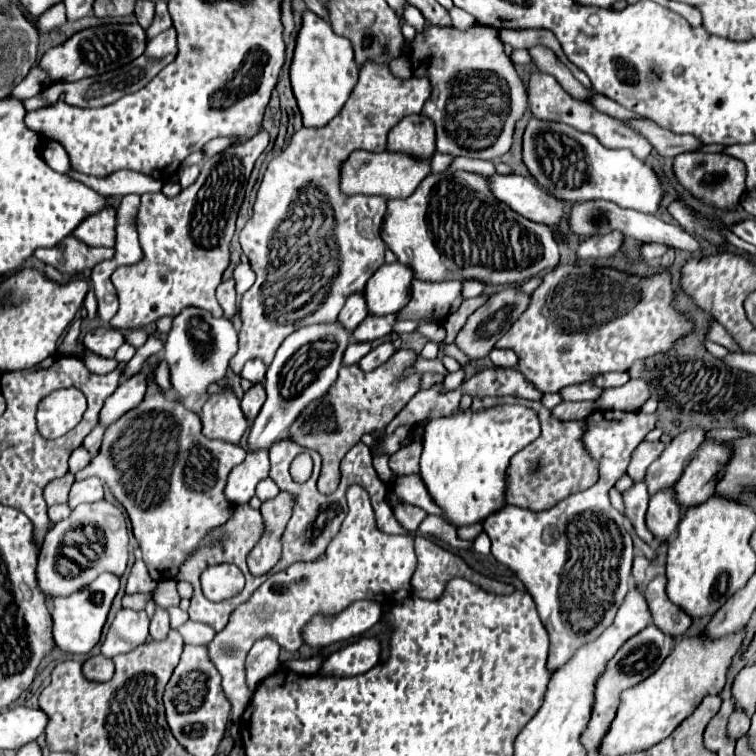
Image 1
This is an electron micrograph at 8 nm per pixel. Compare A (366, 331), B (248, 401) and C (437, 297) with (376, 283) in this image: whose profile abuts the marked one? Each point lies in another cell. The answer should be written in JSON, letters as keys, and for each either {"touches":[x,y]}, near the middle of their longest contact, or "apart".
{"A":{"touches":[383,315]},"B":"apart","C":{"touches":[409,298]}}

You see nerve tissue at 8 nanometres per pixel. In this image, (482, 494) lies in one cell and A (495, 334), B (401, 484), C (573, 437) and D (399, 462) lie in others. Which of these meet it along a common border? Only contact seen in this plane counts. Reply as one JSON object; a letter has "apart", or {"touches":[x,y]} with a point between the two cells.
{"A":"apart","B":{"touches":[430,495]},"C":{"touches":[521,448]},"D":{"touches":[420,455]}}

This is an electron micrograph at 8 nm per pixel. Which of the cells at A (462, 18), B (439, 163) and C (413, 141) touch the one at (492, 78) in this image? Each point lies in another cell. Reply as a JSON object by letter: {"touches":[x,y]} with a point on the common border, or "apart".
{"A":{"touches":[463,30]},"B":{"touches":[445,153]},"C":{"touches":[435,129]}}

